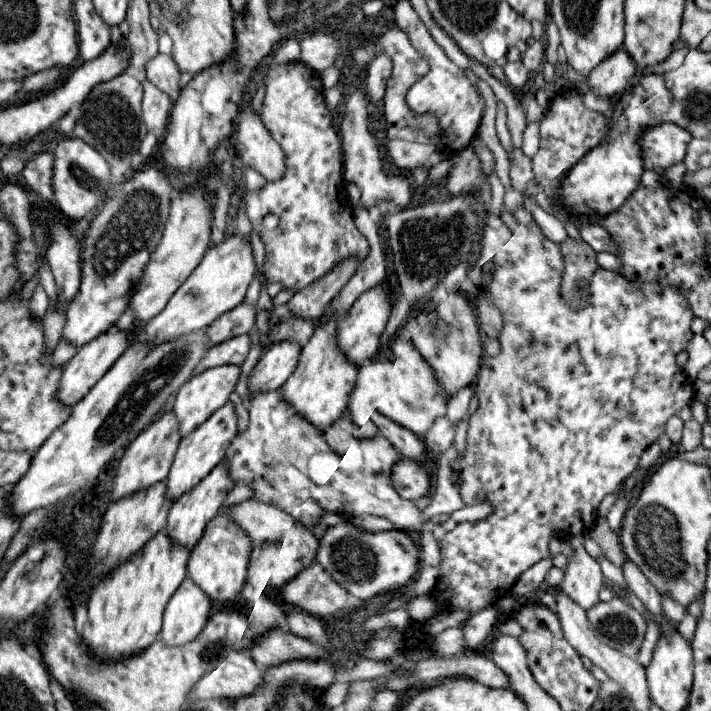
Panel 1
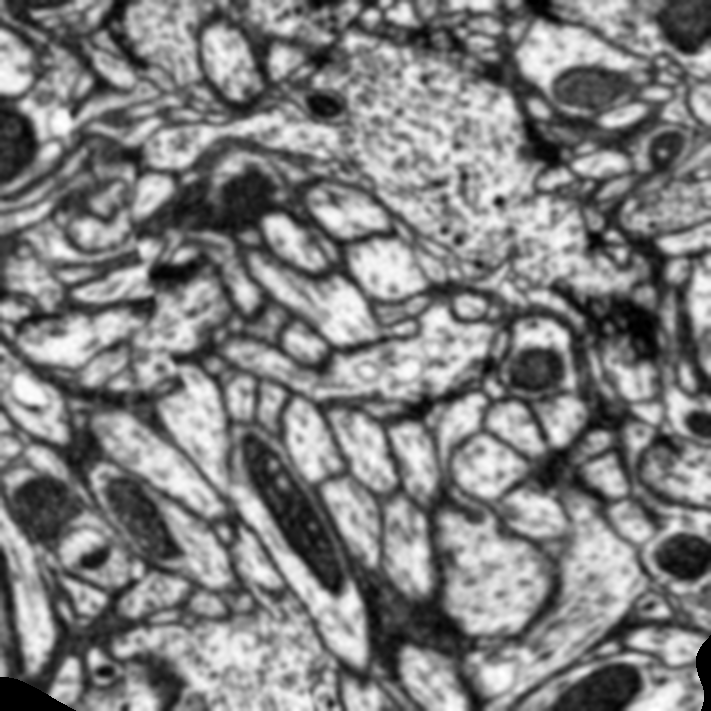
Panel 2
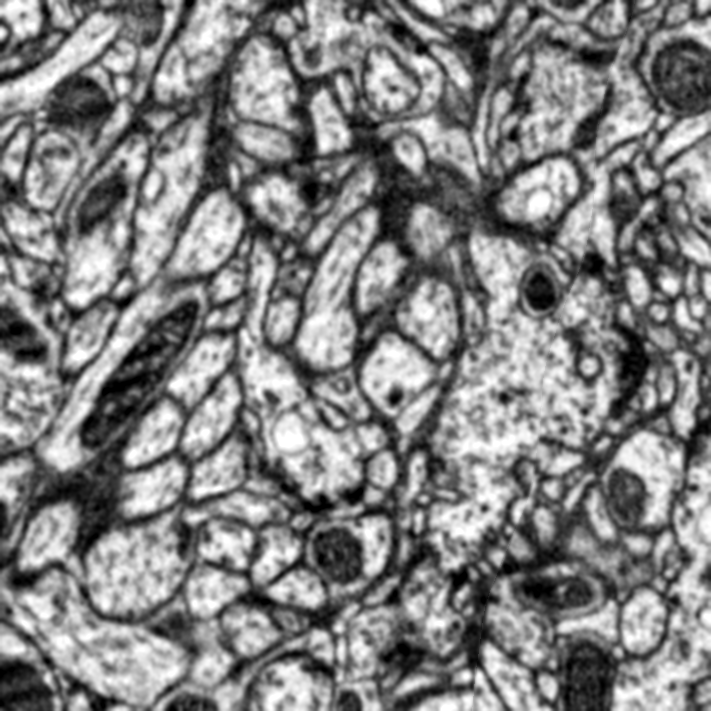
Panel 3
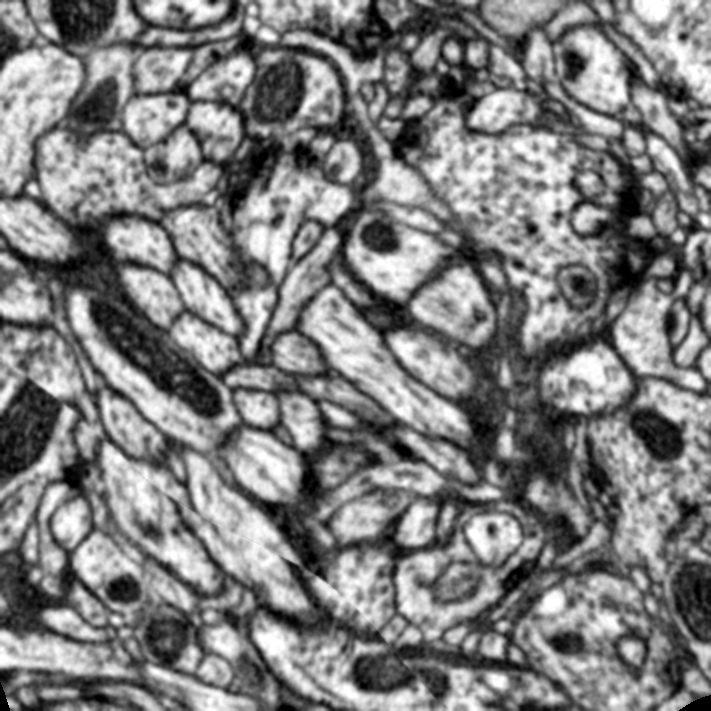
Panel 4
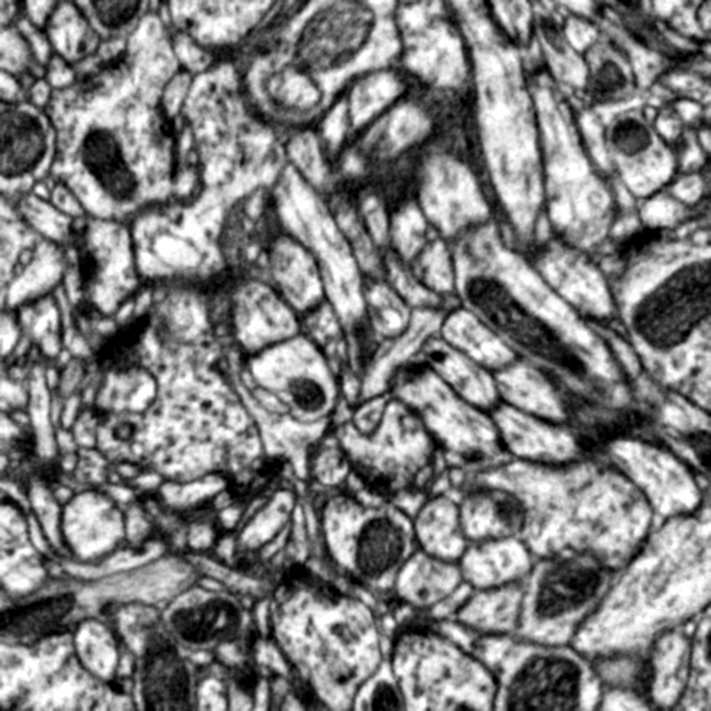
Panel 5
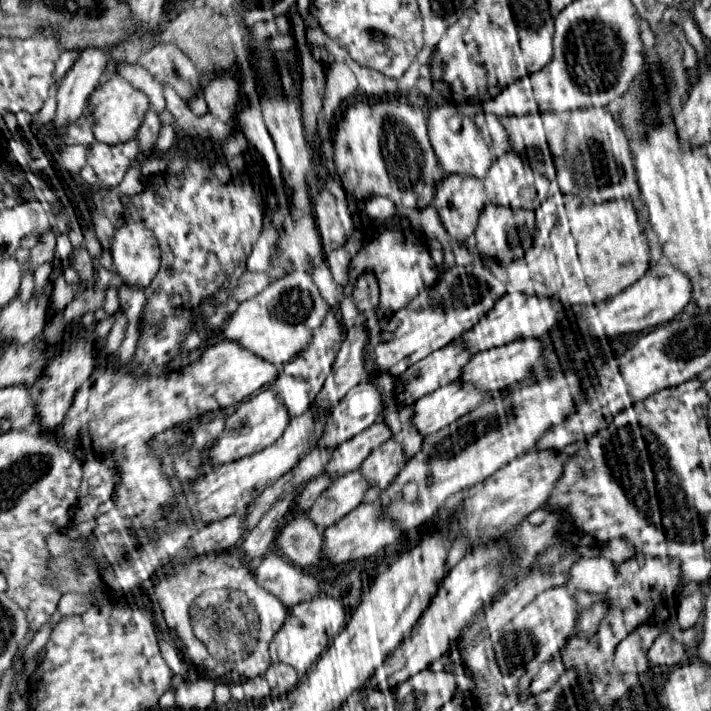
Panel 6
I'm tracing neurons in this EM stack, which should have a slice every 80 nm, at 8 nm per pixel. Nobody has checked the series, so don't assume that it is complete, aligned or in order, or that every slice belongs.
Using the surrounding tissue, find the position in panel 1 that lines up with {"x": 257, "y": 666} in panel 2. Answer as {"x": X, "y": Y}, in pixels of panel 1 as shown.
{"x": 18, "y": 369}

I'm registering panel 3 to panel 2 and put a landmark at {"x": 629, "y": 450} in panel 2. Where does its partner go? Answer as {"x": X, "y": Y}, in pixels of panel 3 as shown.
{"x": 302, "y": 652}

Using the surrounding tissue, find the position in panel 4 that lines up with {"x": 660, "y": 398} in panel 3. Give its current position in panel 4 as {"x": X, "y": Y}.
{"x": 645, "y": 137}

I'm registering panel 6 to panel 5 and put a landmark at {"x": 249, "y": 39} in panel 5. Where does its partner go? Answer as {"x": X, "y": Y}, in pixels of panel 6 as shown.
{"x": 145, "y": 616}

